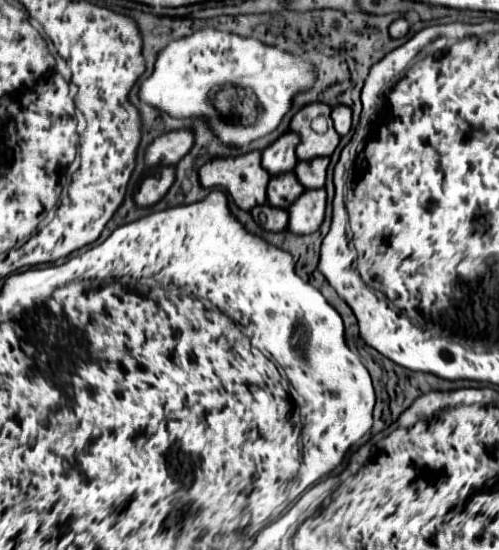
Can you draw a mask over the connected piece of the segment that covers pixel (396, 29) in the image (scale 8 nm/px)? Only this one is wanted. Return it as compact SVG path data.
M404 18L394 20L392 26L390 26L390 36L392 36L392 38L404 38L404 36L408 34L408 28L410 28L410 24L408 24Z

